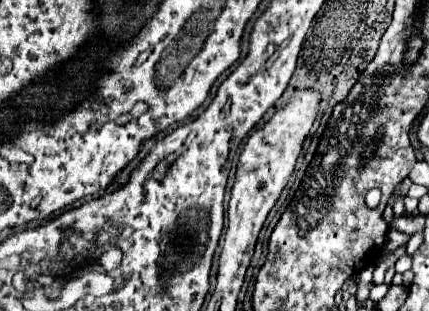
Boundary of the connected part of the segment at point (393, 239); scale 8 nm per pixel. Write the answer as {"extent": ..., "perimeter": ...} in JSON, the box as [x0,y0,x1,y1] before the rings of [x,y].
{"extent":[384,232,410,251],"perimeter":[[[387,232],[384,248],[388,251],[395,251],[397,247],[406,245],[410,235],[401,232]]]}

